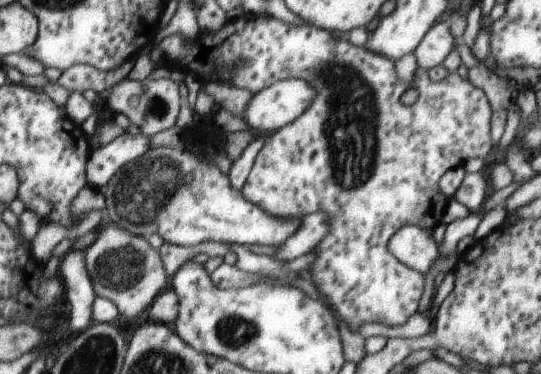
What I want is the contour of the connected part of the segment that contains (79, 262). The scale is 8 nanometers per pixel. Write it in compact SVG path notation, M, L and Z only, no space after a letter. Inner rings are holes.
M87 251L67 252L60 259L59 273L65 283L65 295L70 304L68 327L79 334L93 323L93 305L98 293L95 291L89 269L87 269Z

